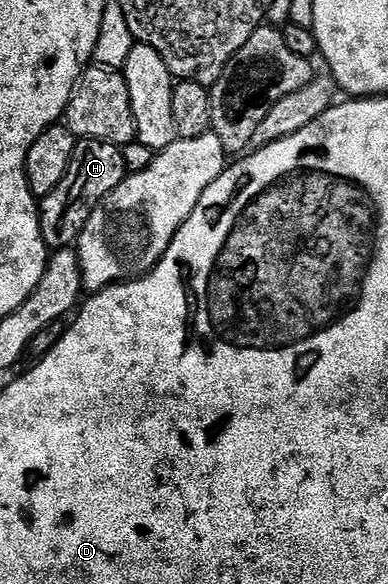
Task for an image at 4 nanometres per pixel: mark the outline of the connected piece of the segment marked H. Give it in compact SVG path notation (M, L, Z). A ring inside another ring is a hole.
M98 138L79 139L70 156L66 172L47 196L39 199L40 231L49 248L68 248L80 236L80 230L93 205L108 194L126 176L121 147L114 142L101 142Z

